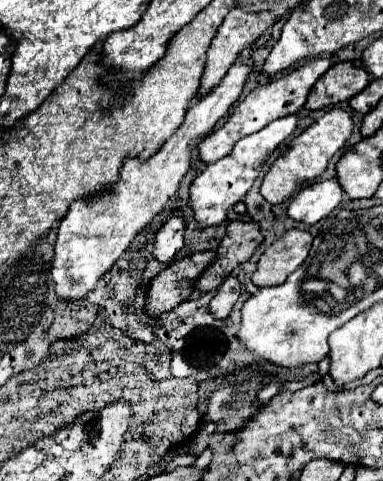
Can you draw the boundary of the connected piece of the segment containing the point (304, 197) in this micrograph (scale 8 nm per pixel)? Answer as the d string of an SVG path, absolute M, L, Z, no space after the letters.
M337 178L315 182L303 188L289 204L289 216L303 224L315 224L321 218L329 216L343 198L343 188Z

